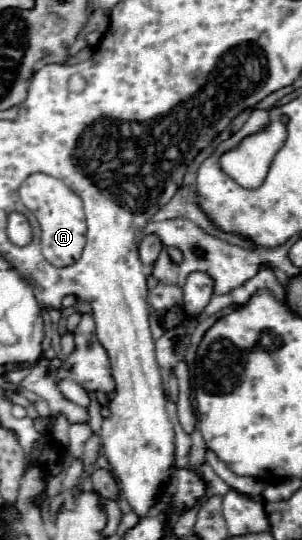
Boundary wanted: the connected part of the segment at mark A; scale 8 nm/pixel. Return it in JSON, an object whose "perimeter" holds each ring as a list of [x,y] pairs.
{"perimeter":[[[31,174],[19,190],[19,196],[23,200],[23,204],[35,214],[35,218],[41,224],[41,248],[43,248],[43,256],[47,262],[51,262],[53,266],[71,266],[81,258],[81,250],[85,248],[85,218],[81,218],[83,214],[83,204],[81,198],[77,198],[77,194],[73,194],[65,182],[61,182],[59,178],[53,178],[49,174]]]}

